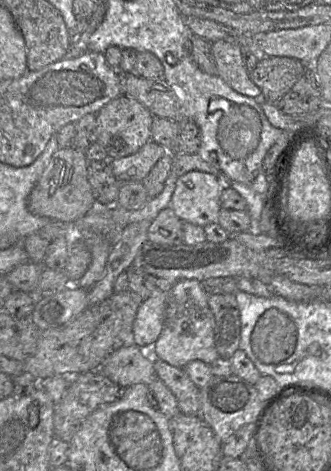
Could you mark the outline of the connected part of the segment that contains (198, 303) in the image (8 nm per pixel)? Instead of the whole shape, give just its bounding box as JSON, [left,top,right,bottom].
[149,279,219,368]

